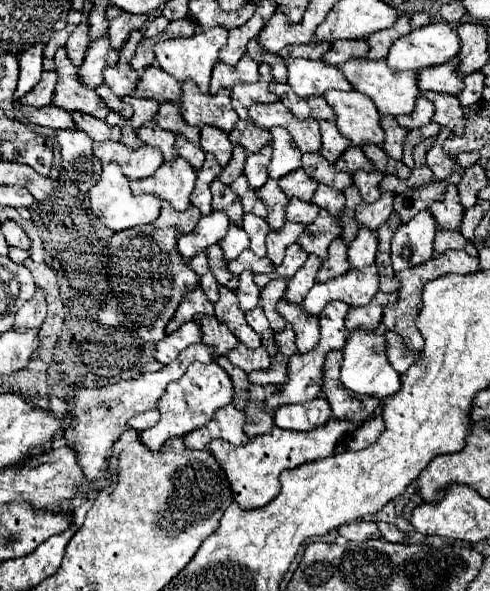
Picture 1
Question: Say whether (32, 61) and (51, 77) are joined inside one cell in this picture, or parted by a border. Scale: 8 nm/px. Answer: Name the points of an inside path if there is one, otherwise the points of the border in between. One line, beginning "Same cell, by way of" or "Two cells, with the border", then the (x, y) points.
Two cells, with the border (20, 101), (22, 97), (25, 97), (25, 94), (28, 94), (39, 83), (39, 80), (41, 79), (44, 70)

